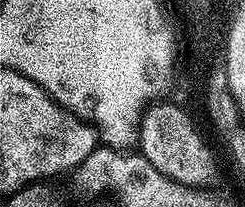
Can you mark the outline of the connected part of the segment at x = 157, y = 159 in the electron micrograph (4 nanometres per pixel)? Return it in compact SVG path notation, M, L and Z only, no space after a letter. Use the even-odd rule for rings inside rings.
M168 105L144 110L143 118L139 121L138 153L143 154L145 160L157 168L157 172L165 172L165 176L186 186L206 187L215 178L215 158L195 124L194 117Z

